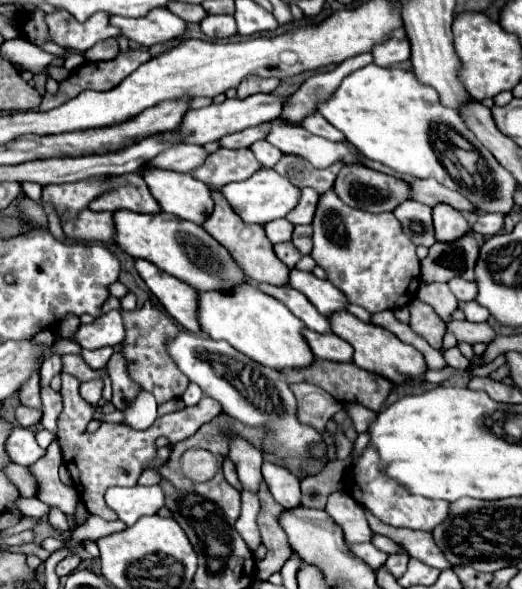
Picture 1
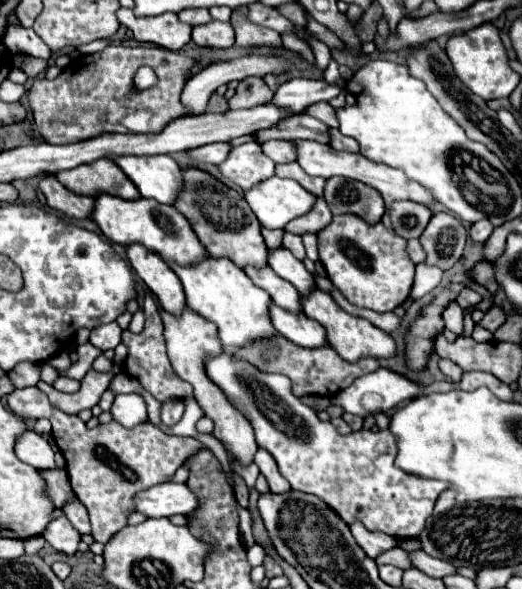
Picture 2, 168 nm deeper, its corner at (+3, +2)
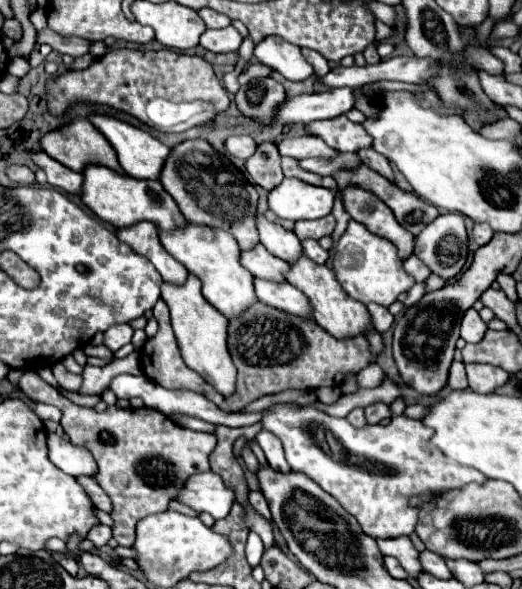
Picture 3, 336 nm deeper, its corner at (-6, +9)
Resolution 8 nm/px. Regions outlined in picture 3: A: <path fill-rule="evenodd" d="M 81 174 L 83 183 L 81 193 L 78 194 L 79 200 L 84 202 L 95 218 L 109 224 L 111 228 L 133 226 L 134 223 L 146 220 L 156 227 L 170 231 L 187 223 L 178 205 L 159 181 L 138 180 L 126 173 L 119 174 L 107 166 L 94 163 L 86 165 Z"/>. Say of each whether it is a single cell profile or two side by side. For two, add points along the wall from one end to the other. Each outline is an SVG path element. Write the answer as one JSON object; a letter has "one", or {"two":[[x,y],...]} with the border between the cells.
{"A":"one"}

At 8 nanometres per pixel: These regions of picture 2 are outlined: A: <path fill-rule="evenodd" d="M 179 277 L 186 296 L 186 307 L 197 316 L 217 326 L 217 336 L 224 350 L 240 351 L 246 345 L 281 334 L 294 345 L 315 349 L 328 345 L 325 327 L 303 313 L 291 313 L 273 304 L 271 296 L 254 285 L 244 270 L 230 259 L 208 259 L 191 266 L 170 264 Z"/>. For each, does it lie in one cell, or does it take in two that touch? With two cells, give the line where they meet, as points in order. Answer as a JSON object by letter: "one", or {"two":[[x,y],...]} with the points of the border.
{"A":{"two":[[272,303],[269,306],[268,314],[272,326],[280,333]]}}

